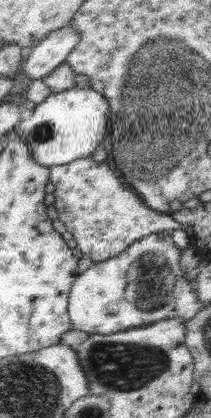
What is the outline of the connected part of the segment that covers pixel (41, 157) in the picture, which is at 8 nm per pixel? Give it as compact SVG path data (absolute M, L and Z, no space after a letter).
M74 86L37 104L32 116L19 122L19 133L36 164L52 167L92 156L106 136L109 102L93 88Z

